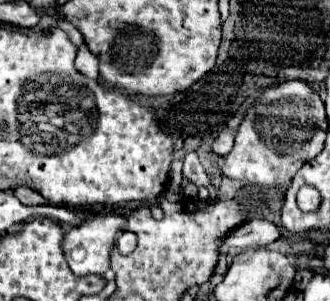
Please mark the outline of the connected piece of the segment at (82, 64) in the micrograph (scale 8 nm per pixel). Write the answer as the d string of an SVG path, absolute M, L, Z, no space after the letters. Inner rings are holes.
M86 45L78 47L78 55L76 55L76 69L90 77L90 79L98 79L98 59L88 51Z

